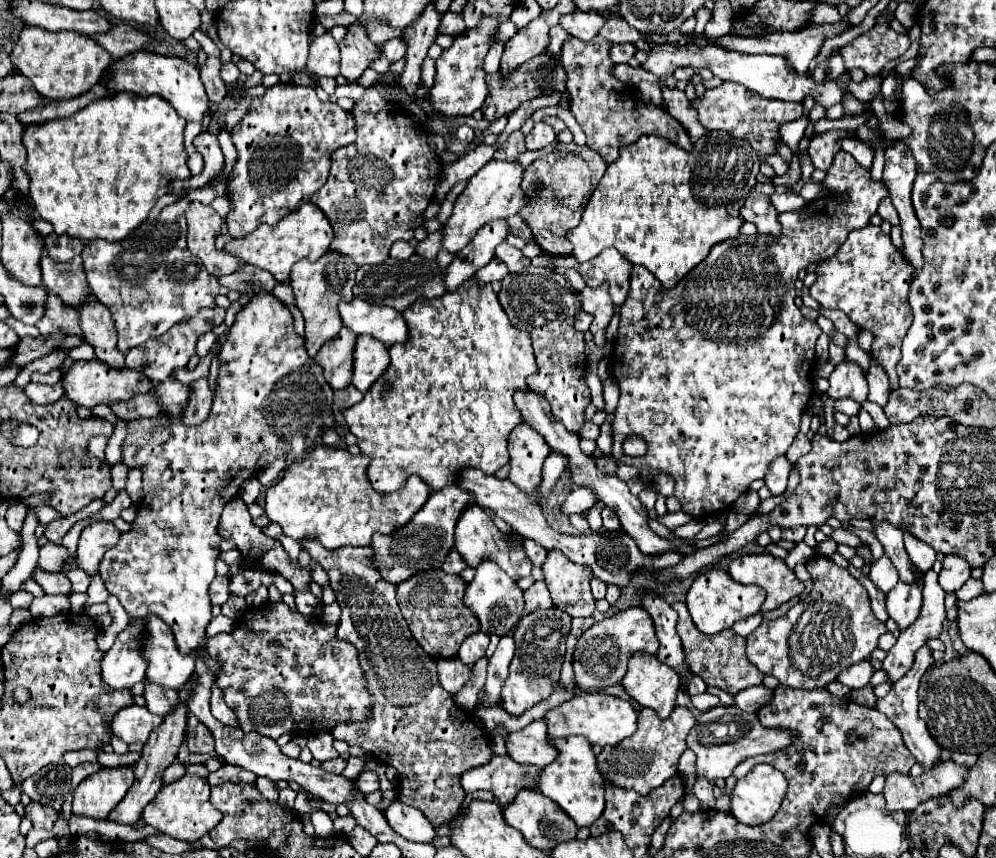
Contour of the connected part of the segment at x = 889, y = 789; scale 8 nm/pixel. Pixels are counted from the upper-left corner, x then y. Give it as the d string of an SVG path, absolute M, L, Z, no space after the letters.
M941 761L933 771L923 773L919 777L909 777L901 773L891 773L885 779L885 809L889 813L905 811L911 813L921 805L923 801L929 801L933 797L949 795L949 791L963 785L967 777L967 767L957 765L955 761Z

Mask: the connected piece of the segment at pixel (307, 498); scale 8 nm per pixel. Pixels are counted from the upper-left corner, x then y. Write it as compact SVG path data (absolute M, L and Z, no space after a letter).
M317 445L301 463L293 463L279 483L267 489L265 513L269 521L281 525L283 535L295 541L317 539L327 551L345 545L365 547L373 533L393 533L425 505L429 487L411 475L403 489L389 495L377 493L367 479L369 463L369 457L361 453L351 455L341 447Z

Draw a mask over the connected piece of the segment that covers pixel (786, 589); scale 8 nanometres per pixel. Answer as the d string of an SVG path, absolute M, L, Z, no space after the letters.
M769 553L737 557L729 565L729 575L737 583L759 585L767 591L767 601L761 609L763 613L781 607L783 603L801 595L803 591L803 583L793 575L793 571L785 565L785 561Z

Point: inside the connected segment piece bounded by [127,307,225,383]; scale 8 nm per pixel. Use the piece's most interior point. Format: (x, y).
(158, 358)

